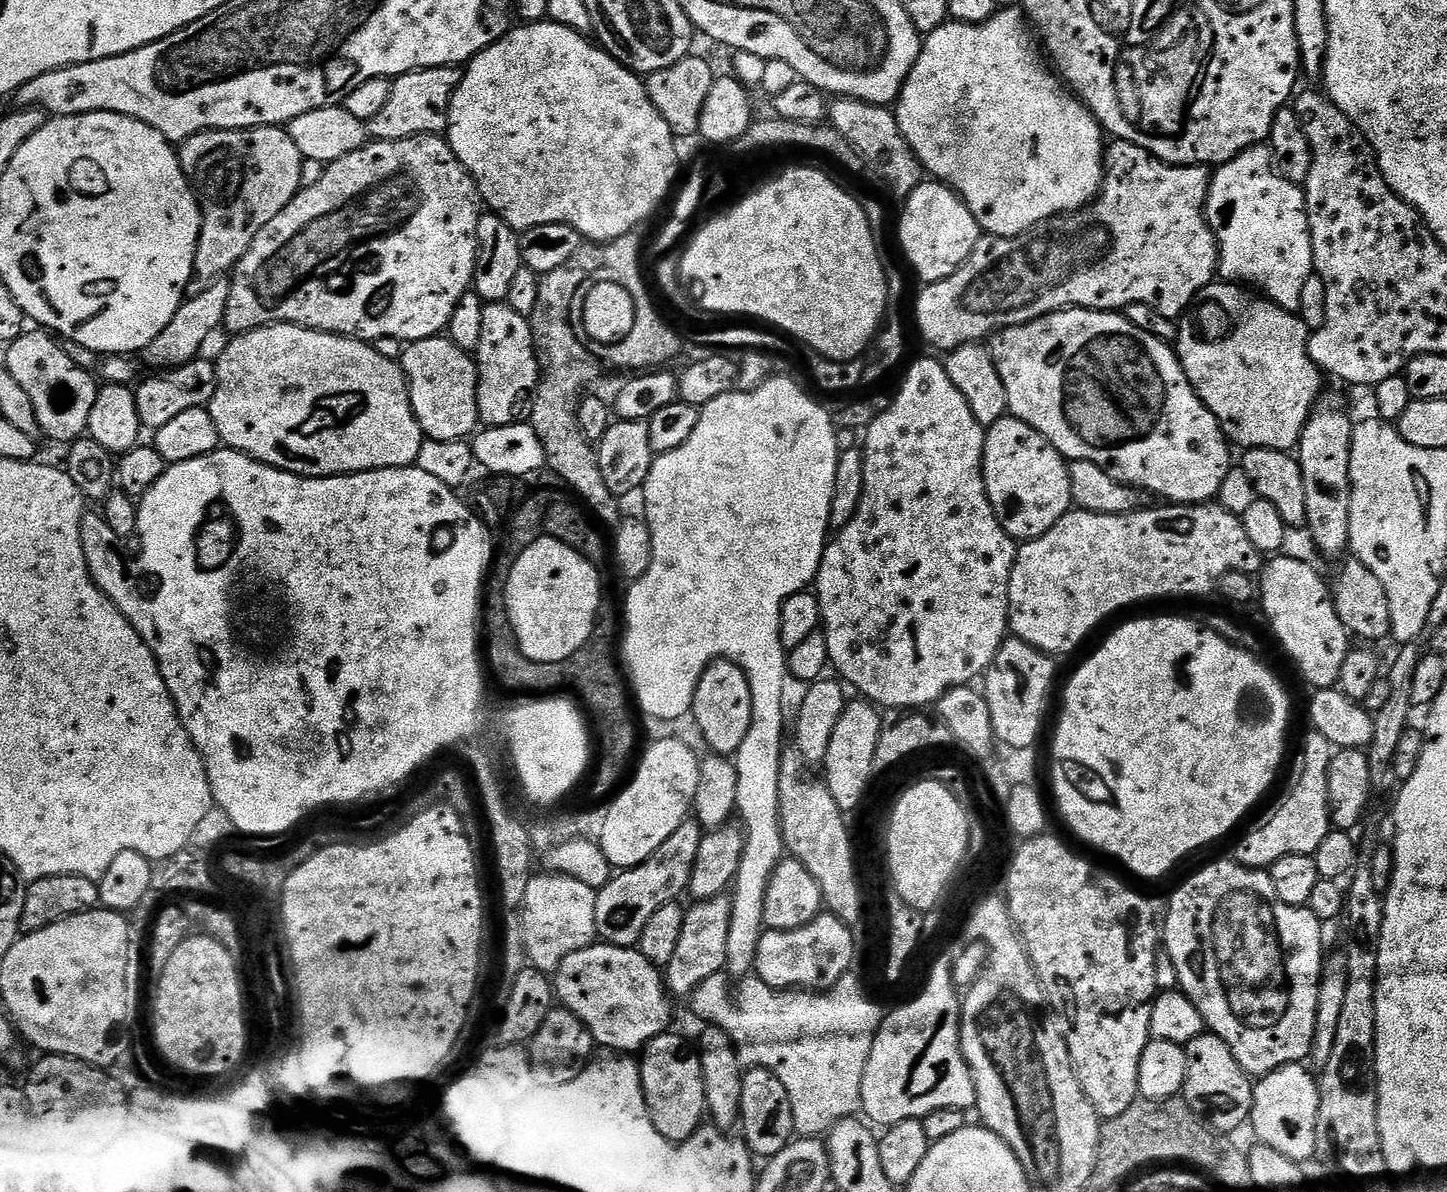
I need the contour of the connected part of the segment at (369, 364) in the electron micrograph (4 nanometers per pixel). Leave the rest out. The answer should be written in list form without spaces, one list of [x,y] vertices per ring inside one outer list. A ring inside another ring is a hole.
[[[265,324],[262,328],[254,328],[232,338],[228,349],[221,354],[216,364],[214,398],[206,407],[214,418],[214,426],[218,426],[221,441],[229,449],[244,452],[247,456],[253,456],[273,468],[281,468],[284,472],[295,472],[297,476],[342,476],[350,472],[373,472],[376,468],[411,468],[426,439],[412,409],[404,369],[397,361],[378,354],[371,343],[337,336],[335,332],[303,328],[301,324]]]

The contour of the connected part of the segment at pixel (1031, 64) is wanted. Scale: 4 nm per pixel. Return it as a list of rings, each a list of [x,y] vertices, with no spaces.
[[[1016,6],[1000,8],[984,24],[945,22],[941,28],[935,28],[933,32],[927,33],[921,53],[918,54],[918,60],[914,62],[913,69],[910,70],[909,76],[904,82],[904,89],[901,90],[899,99],[894,104],[898,126],[902,130],[906,142],[920,159],[925,173],[929,177],[947,184],[948,187],[956,189],[968,203],[968,209],[974,214],[981,229],[990,236],[1021,236],[1025,232],[1026,226],[1043,224],[1050,217],[1062,216],[1066,212],[1078,212],[1080,209],[1088,207],[1096,199],[1099,195],[1100,185],[1103,183],[1105,133],[1096,117],[1061,83],[1057,73],[1049,67],[1038,48],[1038,53],[1036,53],[1031,35],[1033,36],[1033,33],[1030,31],[1029,21],[1023,11]]]

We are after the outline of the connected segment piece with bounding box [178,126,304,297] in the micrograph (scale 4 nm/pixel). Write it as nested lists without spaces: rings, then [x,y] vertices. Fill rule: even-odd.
[[[280,126],[274,128],[243,128],[242,130],[199,132],[179,145],[178,155],[182,170],[188,175],[188,183],[192,185],[196,199],[200,201],[200,237],[198,238],[198,250],[194,254],[195,278],[188,284],[187,291],[187,295],[191,297],[202,294],[202,292],[206,290],[209,282],[221,279],[228,273],[231,273],[233,269],[235,269],[236,264],[246,254],[246,250],[250,250],[250,242],[254,242],[254,238],[258,238],[258,230],[262,230],[262,226],[266,226],[266,222],[270,222],[270,218],[278,218],[278,214],[282,214],[282,210],[285,206],[300,193],[302,187],[300,179],[302,178],[304,155],[298,150],[298,146],[294,146],[294,138],[290,138],[288,131]]]

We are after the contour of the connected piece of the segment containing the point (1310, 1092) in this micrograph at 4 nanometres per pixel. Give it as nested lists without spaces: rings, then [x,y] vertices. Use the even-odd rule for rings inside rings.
[[[1303,1063],[1284,1064],[1259,1077],[1252,1089],[1250,1128],[1256,1131],[1255,1139],[1297,1162],[1305,1162],[1318,1152],[1316,1127],[1320,1086],[1317,1077],[1311,1076],[1304,1067]]]

